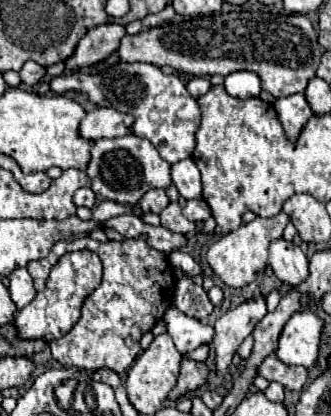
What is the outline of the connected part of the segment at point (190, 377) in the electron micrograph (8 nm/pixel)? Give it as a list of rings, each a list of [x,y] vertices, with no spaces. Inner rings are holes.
[[[183,359],[181,361],[181,375],[177,379],[177,385],[173,387],[173,391],[169,393],[169,399],[179,399],[181,395],[195,391],[197,387],[201,387],[207,379],[207,367],[205,363],[193,361],[193,359]]]

